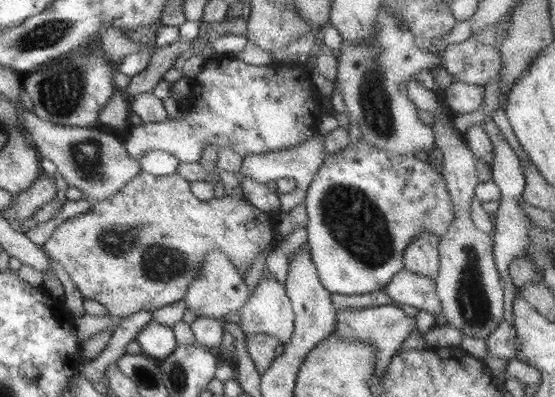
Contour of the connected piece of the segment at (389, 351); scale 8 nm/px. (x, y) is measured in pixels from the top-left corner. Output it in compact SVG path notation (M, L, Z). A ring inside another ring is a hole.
M394 304L382 305L381 307L368 307L363 309L353 309L349 311L338 311L335 334L339 334L350 340L361 340L371 344L378 351L376 359L376 377L381 379L389 367L393 355L400 349L401 344L411 331L415 331L417 326L416 318L403 312Z

